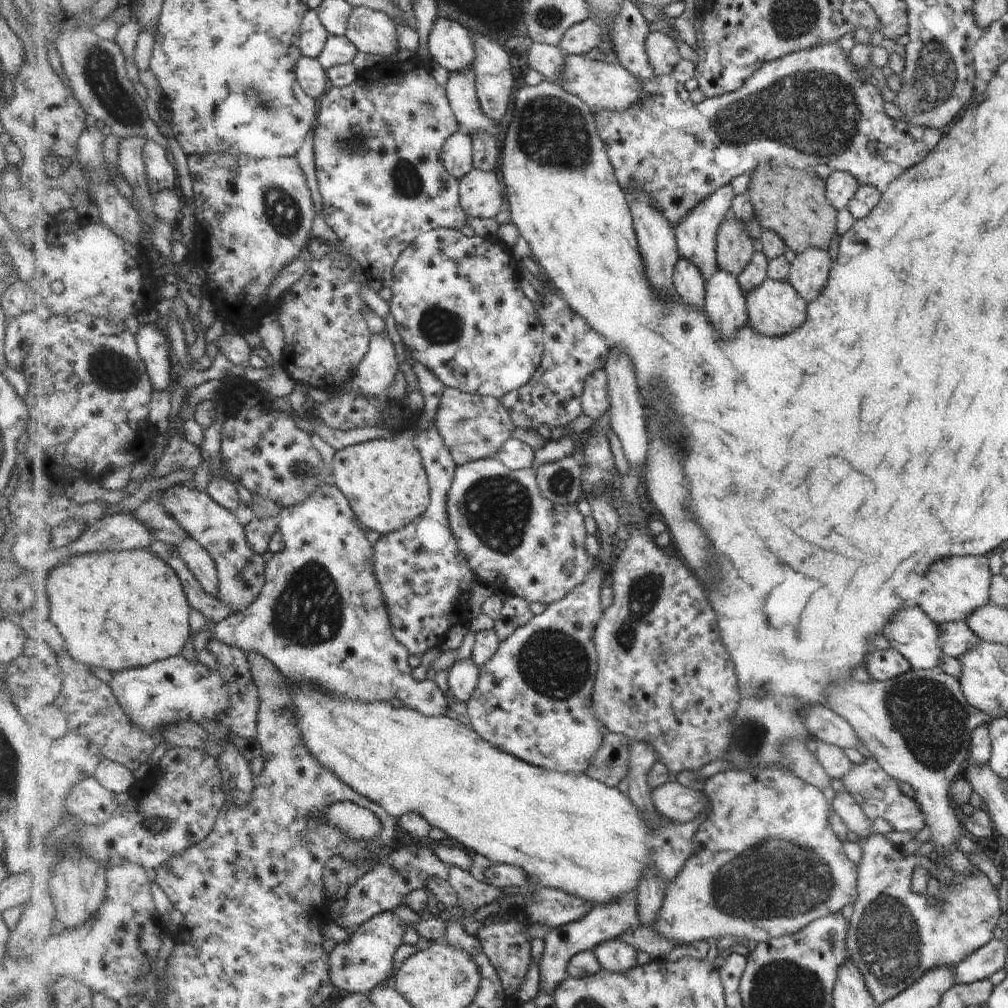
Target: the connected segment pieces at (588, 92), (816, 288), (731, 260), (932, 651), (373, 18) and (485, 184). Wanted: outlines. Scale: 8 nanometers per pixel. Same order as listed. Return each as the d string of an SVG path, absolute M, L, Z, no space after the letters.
M565 52L565 54L566 61L560 77L553 82L571 94L584 99L589 106L622 111L640 101L642 89L640 80L622 64L591 60L591 58L585 58L585 56L575 53Z
M807 249L798 255L790 270L788 281L808 302L815 302L826 289L828 280L829 256L821 249Z
M731 215L721 223L717 240L718 265L738 278L756 254L747 226Z
M917 605L896 610L890 619L885 621L881 634L892 649L905 657L911 669L935 669L938 658L943 654L937 646L936 624L931 622L931 619Z
M355 7L346 35L363 53L378 54L384 59L397 52L397 23L383 11Z
M473 169L460 179L460 201L469 217L494 219L503 210L503 204L505 204L499 177L492 171L483 172L480 169Z

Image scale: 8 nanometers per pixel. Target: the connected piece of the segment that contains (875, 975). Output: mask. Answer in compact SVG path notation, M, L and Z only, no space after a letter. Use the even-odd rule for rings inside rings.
M847 791L835 792L829 804L847 830L859 838L856 842L861 849L857 863L858 893L846 930L847 954L863 975L876 1005L917 982L931 966L954 965L993 939L993 928L1001 916L998 887L991 885L981 871L969 875L955 872L950 883L942 883L933 874L938 866L932 857L915 853L905 856L901 846L871 832L869 818ZM916 866L932 873L926 893L938 898L937 907L927 904L923 895L909 890L910 876Z

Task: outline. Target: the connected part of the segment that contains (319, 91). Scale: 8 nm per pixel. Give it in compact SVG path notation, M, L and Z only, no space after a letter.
M301 57L296 64L296 75L304 91L315 100L327 92L327 70L315 57Z

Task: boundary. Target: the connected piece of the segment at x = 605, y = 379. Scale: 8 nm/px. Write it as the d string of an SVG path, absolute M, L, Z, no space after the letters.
M605 369L596 370L591 377L585 381L583 398L584 414L593 421L598 421L610 410L610 388L609 377Z

